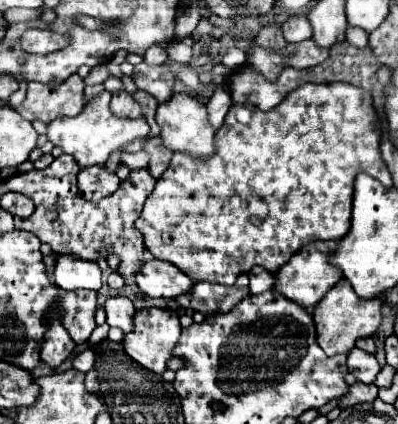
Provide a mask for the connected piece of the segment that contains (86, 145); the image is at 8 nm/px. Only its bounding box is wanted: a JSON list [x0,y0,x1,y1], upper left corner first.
[47,90,149,168]

